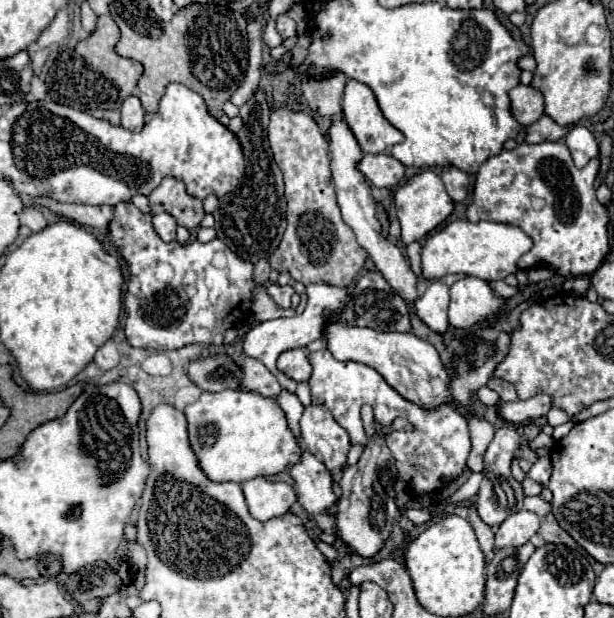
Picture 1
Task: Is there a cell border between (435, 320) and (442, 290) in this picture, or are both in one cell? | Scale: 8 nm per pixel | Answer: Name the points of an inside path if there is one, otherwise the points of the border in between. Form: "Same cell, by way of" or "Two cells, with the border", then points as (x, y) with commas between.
Same cell, by way of (430, 298)

